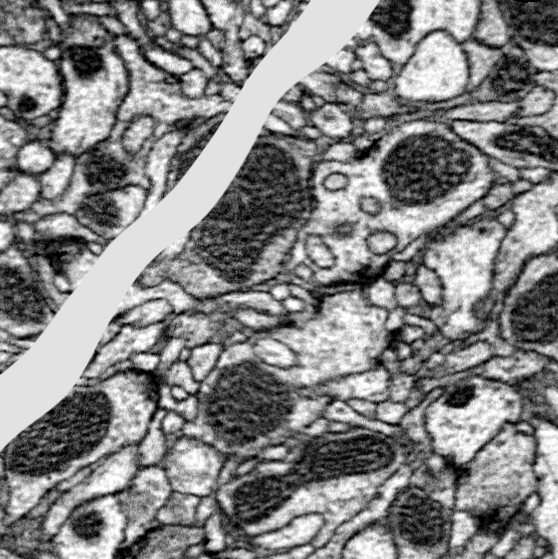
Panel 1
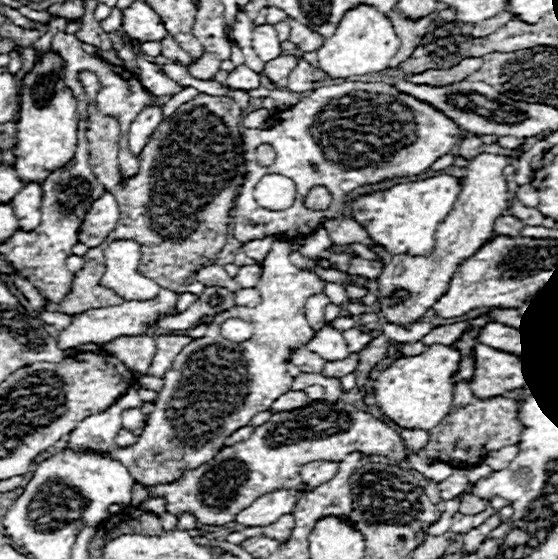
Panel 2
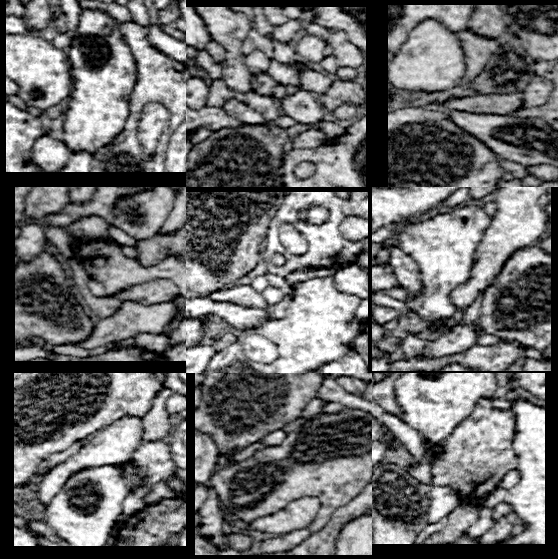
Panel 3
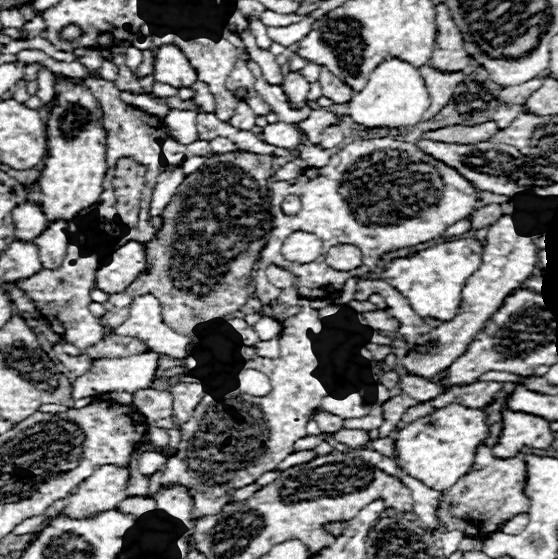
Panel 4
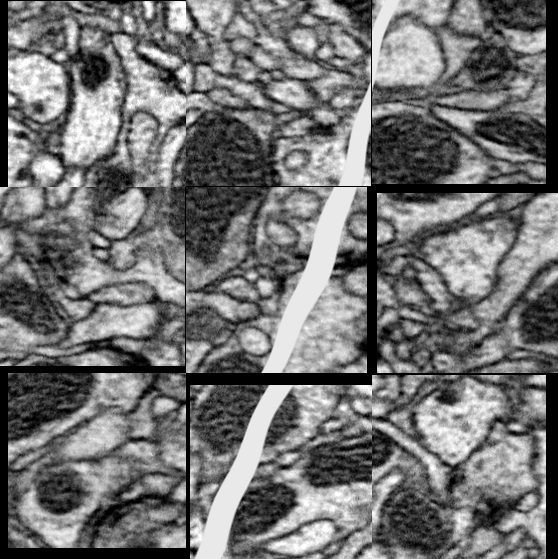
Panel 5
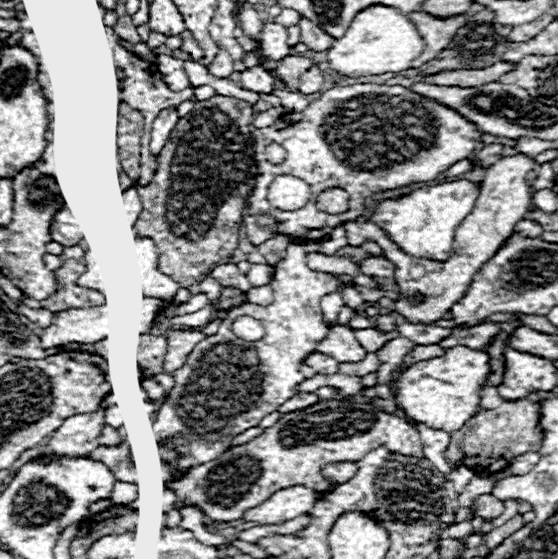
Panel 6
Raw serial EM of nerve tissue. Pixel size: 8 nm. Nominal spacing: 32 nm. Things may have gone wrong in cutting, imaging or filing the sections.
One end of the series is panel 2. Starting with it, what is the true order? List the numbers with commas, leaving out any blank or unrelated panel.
2, 6, 4, 5, 3, 1

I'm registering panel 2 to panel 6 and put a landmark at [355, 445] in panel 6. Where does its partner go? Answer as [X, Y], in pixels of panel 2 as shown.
[334, 445]

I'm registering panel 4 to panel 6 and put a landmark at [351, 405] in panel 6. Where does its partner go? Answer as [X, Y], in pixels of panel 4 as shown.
[351, 461]

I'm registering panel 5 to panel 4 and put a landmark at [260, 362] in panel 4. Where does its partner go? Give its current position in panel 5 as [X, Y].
[261, 320]

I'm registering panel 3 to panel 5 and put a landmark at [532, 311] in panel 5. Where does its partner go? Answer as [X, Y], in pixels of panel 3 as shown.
[506, 297]

